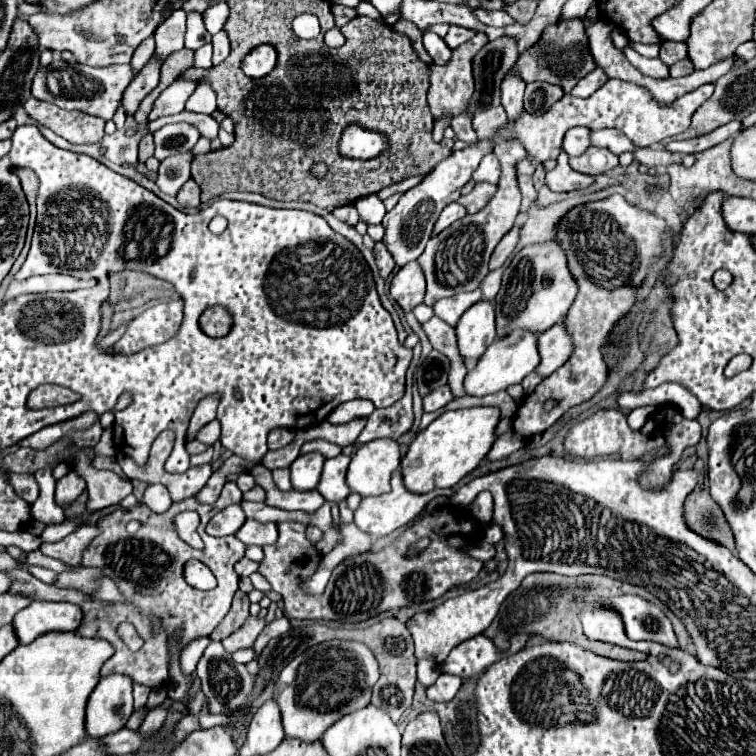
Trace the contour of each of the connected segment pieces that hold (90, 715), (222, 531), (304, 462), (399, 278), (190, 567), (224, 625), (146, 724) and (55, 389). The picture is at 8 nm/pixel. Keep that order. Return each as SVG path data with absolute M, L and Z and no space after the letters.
M126 675L102 677L86 707L86 733L104 737L120 731L132 715L132 681Z
M230 505L210 520L206 532L214 537L234 535L244 525L245 520L241 505Z
M312 451L308 455L300 455L292 465L290 465L290 477L292 485L298 491L310 491L316 489L320 475L322 475L322 465L326 457L320 455L318 451Z
M416 261L408 263L406 267L394 273L390 295L404 311L412 311L416 305L420 305L424 301L424 291L426 291L424 273Z
M190 559L184 565L184 579L194 589L202 589L202 591L208 591L208 589L214 589L217 586L216 577L198 559Z
M238 590L228 611L228 615L218 623L218 627L210 633L210 639L226 639L231 633L241 627L250 615L250 600L248 595Z
M158 706L150 711L140 725L141 734L147 736L158 730L164 723L167 713L168 710L163 706Z
M42 385L36 387L30 397L28 397L28 407L30 409L44 409L44 407L58 407L58 405L68 405L78 401L80 395L72 393L66 387L58 387L58 385Z

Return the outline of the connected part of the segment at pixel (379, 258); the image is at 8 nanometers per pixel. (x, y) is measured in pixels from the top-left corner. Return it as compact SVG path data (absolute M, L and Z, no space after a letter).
M382 241L374 245L374 257L376 257L376 265L380 269L380 275L386 279L396 269L396 263L394 263L390 251L386 249L386 245Z

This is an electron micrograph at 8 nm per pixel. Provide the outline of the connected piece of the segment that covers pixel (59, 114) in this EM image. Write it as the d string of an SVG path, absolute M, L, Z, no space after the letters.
M30 97L22 107L36 123L52 129L56 135L74 145L100 143L104 137L104 121L100 117L92 117L80 111L64 111L34 97Z

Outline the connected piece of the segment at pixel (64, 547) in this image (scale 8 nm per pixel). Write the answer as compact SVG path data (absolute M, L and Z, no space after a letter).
M84 525L78 527L74 533L66 535L62 541L54 543L43 543L40 551L48 557L54 557L70 567L80 567L80 559L82 559L82 551L86 551L88 543L100 533L100 529L96 525Z

